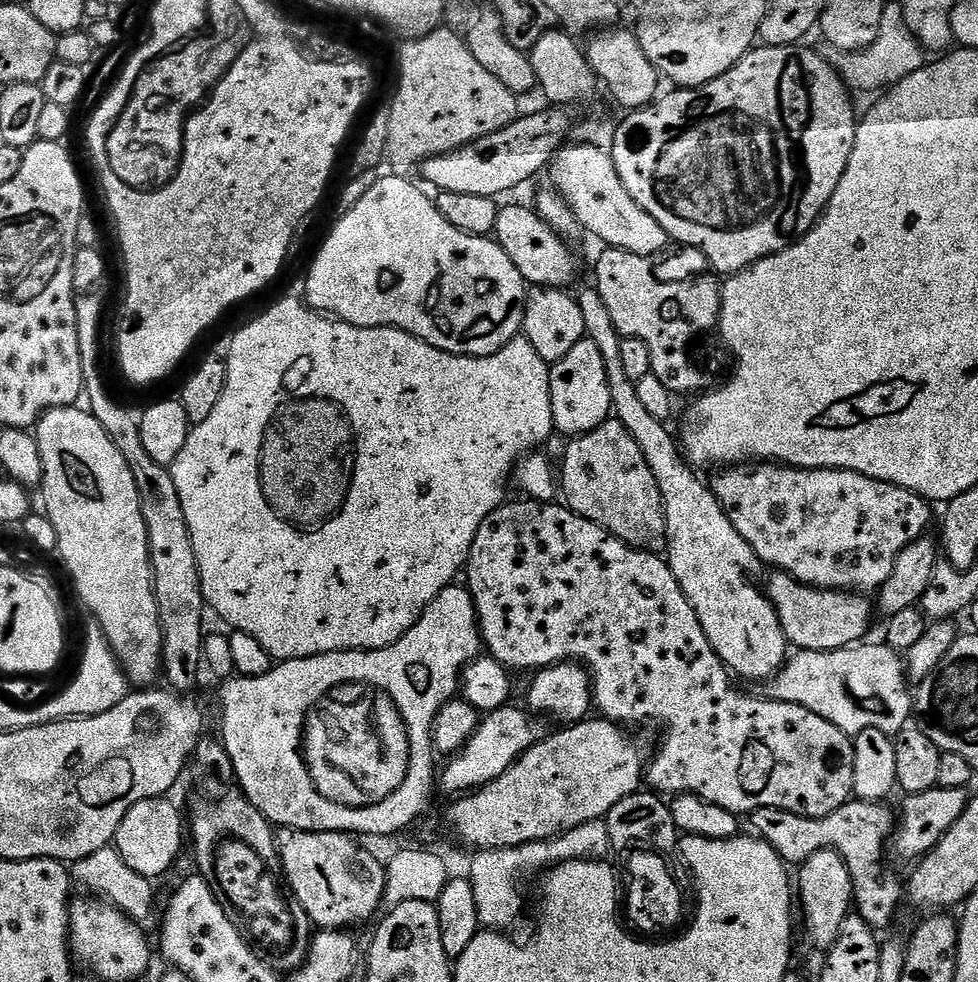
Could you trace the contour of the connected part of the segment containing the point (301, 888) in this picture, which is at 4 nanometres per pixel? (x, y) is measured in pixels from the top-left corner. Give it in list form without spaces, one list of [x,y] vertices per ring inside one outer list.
[[[297,828],[276,832],[284,878],[317,929],[352,930],[355,924],[364,924],[381,911],[387,880],[385,865],[355,842],[360,843],[343,832],[299,832]]]

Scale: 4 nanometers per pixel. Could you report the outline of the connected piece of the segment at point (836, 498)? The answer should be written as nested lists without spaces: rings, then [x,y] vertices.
[[[749,462],[739,466],[728,466],[717,472],[720,473],[710,480],[712,493],[718,498],[722,510],[730,518],[734,530],[738,530],[738,534],[742,534],[742,538],[746,538],[746,542],[754,550],[756,559],[760,561],[761,565],[768,567],[769,564],[769,569],[790,574],[798,582],[810,584],[813,588],[831,588],[857,594],[875,593],[890,578],[898,554],[902,554],[902,550],[906,550],[906,546],[910,546],[910,542],[925,535],[929,531],[928,523],[932,520],[932,512],[928,509],[931,508],[929,501],[925,500],[923,496],[881,480],[871,480],[857,472],[847,472],[837,468],[790,468],[775,462]]]

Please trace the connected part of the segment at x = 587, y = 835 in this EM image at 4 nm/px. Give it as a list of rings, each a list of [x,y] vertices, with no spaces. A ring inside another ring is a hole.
[[[591,820],[574,830],[555,836],[553,840],[539,840],[517,848],[490,848],[480,850],[470,862],[467,879],[474,886],[474,902],[478,905],[478,918],[488,930],[508,930],[522,914],[522,880],[527,872],[539,873],[564,860],[587,860],[604,858],[610,852],[608,826],[604,820]]]

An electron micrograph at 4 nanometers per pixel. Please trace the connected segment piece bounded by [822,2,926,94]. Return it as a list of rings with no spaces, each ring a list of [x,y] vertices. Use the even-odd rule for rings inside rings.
[[[899,2],[885,3],[878,38],[874,38],[874,42],[868,48],[863,48],[861,52],[839,52],[831,46],[825,49],[822,52],[824,59],[853,93],[883,93],[898,82],[902,82],[902,78],[910,78],[910,74],[917,72],[926,63],[925,49],[921,48],[912,31],[906,26],[906,18],[902,14]]]

